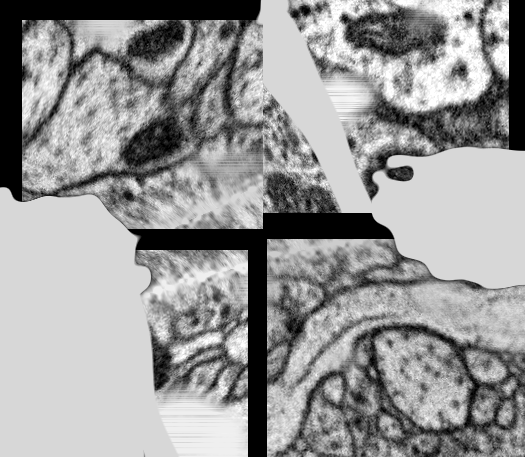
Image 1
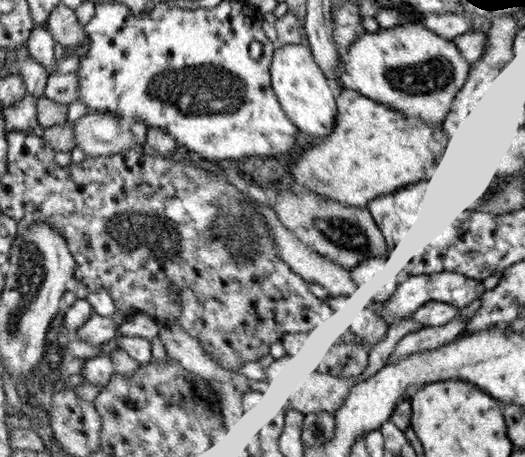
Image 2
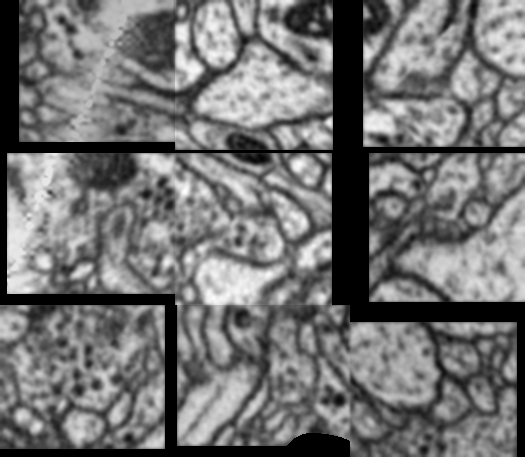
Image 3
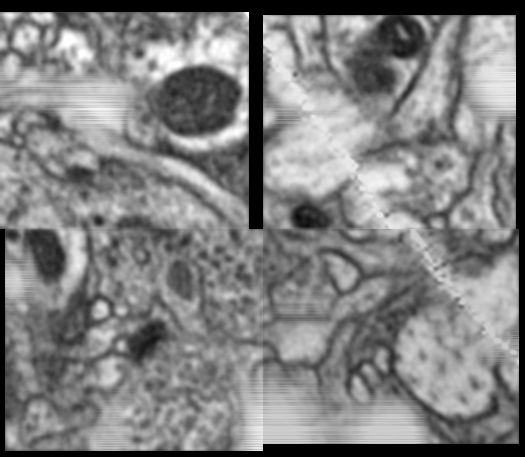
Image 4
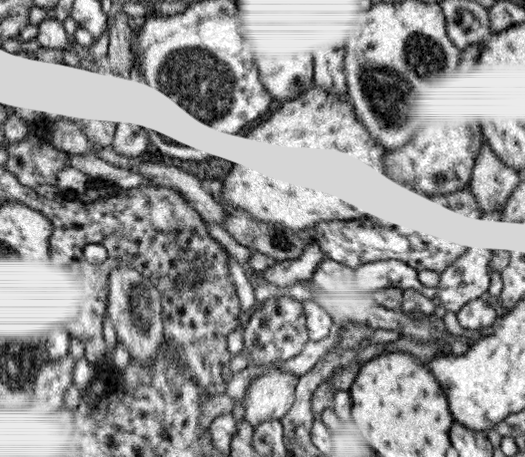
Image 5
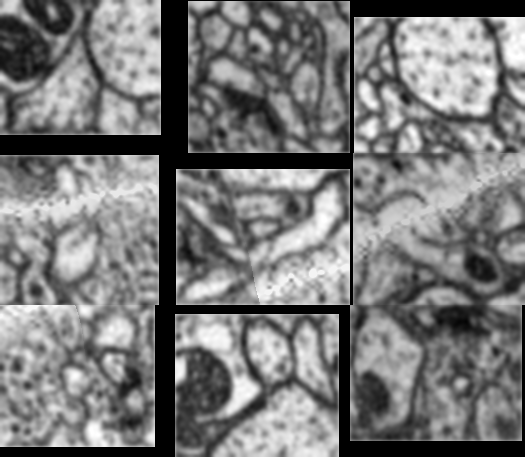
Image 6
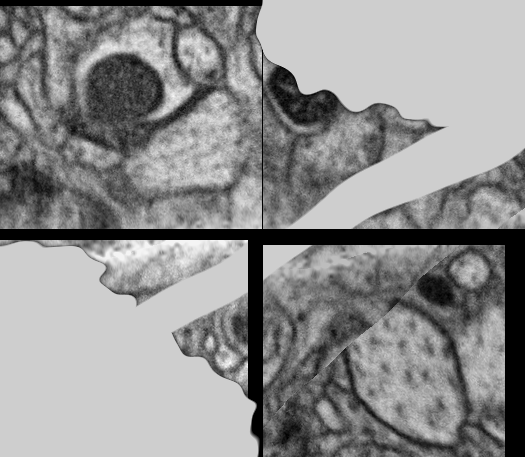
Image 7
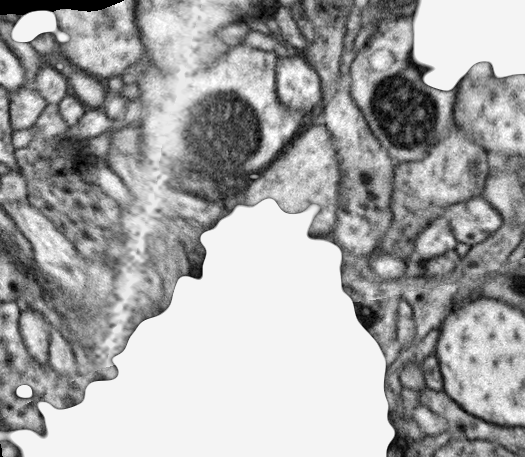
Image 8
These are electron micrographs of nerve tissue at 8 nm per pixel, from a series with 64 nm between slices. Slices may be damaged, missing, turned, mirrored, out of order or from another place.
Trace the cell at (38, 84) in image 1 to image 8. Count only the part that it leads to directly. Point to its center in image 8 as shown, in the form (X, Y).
(297, 81)

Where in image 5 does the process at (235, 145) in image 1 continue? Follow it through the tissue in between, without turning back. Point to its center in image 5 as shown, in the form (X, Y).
(523, 202)

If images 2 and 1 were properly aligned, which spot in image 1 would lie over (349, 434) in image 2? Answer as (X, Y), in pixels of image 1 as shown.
(306, 375)

